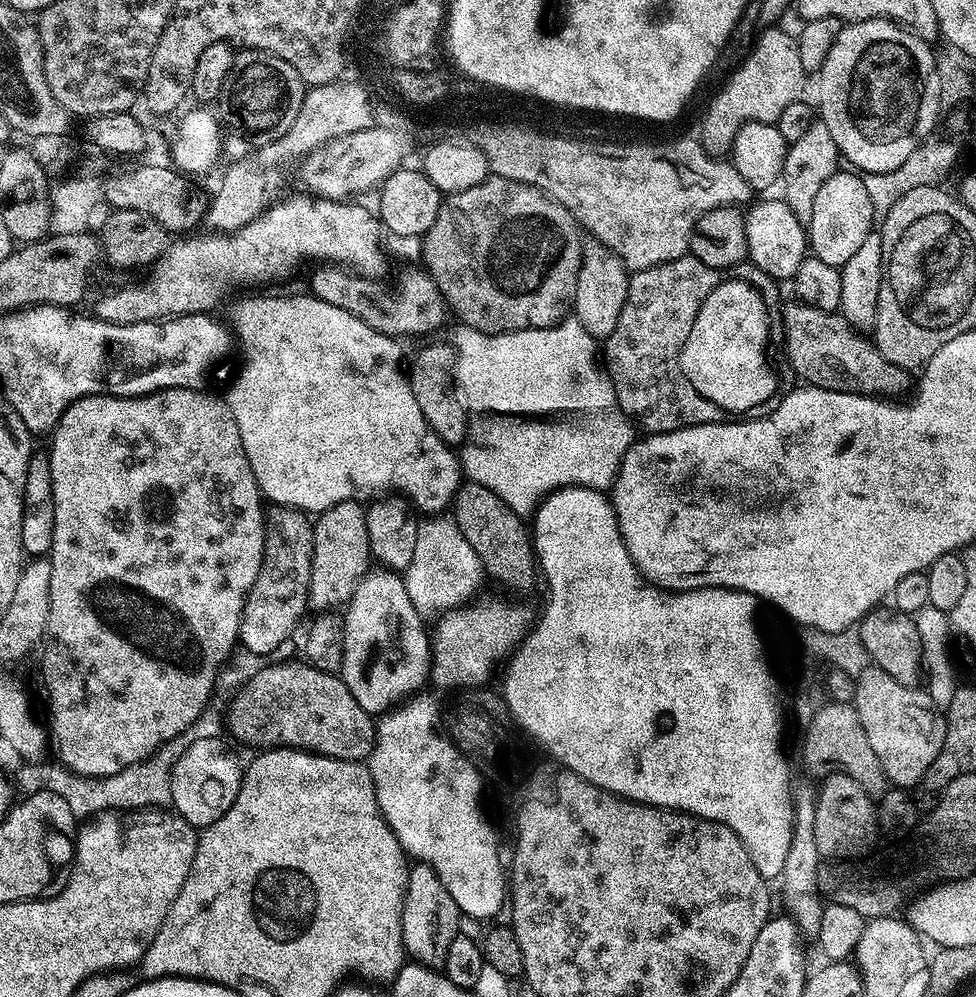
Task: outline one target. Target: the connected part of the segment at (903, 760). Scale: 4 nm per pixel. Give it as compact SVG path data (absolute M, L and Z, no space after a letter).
M871 666L855 678L850 703L858 714L858 722L862 722L862 730L866 730L866 739L870 741L874 754L878 754L878 762L882 762L889 785L900 790L912 790L915 784L917 787L923 781L926 770L930 770L930 762L938 758L938 750L942 750L948 729L945 713L932 701L927 690L920 686L902 686L902 682L894 682L886 670Z

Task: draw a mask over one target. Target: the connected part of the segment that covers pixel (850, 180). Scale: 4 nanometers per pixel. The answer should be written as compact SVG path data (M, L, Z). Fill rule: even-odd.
M838 170L814 198L814 214L806 226L811 255L822 258L829 266L843 268L850 257L862 247L866 234L874 230L874 206L871 205L869 191L860 174L855 171Z

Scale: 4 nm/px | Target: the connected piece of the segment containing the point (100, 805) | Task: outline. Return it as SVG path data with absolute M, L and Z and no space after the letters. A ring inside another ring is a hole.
M201 718L193 722L187 732L178 734L175 740L167 741L168 760L155 760L149 757L134 766L128 766L118 774L109 776L77 776L62 766L49 762L24 762L19 766L14 776L14 784L21 793L42 792L50 790L57 792L70 805L77 817L91 818L97 812L115 810L127 812L129 810L160 810L172 803L172 775L174 766L178 766L178 758L186 754L190 737L192 740L206 738L213 731L212 724L208 718ZM56 767L56 768L55 768ZM20 787L20 788L19 788Z

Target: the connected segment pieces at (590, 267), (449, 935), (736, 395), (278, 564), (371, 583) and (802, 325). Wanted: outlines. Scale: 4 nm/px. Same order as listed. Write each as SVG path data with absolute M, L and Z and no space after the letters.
M584 240L584 256L580 260L578 270L574 316L591 336L607 338L611 336L614 326L618 326L622 306L628 297L629 281L630 269L618 253L607 248L602 240Z
M416 862L409 867L408 885L404 891L404 905L402 906L402 938L404 951L415 963L424 964L427 968L443 969L446 962L446 950L450 950L450 942L460 935L460 917L462 913L454 898L450 898L450 890L442 886L440 876L431 866L423 862Z
M723 279L706 296L681 348L680 365L687 380L704 398L726 414L740 416L777 395L776 376L766 360L770 321L760 292L749 281L731 279Z
M283 506L271 513L264 537L264 561L240 624L239 641L256 656L268 656L292 636L300 624L304 611L309 611L308 586L312 565L312 529L309 517L299 510Z
M391 570L369 571L348 601L346 611L348 613L344 616L344 622L342 621L344 658L341 660L338 675L350 690L350 694L354 694L354 702L358 702L362 710L369 714L387 713L401 702L407 701L417 691L416 679L419 678L420 672L433 671L434 644L431 639L424 640L425 617L420 609L410 602L403 575Z
M799 298L782 308L784 348L792 368L805 385L835 392L862 392L865 396L896 394L908 382L909 373L886 362L875 343L861 329L845 320L839 311L827 312Z

